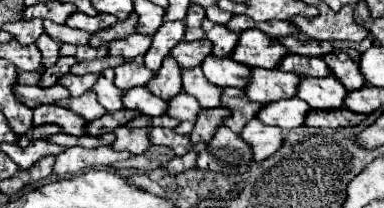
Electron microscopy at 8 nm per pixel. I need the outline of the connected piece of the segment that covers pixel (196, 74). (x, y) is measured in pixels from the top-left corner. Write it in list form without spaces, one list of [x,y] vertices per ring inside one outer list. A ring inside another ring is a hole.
[[[191,68],[183,70],[183,90],[191,96],[195,96],[203,108],[217,108],[221,106],[221,86],[213,86],[205,76],[203,70]]]

